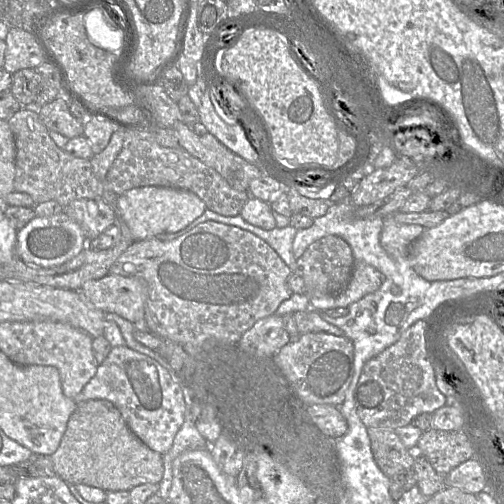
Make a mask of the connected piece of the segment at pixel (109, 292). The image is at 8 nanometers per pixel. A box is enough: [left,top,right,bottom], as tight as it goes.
[80,273,147,325]

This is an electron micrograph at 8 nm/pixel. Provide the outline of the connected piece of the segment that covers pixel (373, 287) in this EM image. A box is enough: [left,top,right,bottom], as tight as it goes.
[309,259,384,311]

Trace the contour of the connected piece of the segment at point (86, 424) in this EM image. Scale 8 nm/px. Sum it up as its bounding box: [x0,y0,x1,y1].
[51,399,163,491]

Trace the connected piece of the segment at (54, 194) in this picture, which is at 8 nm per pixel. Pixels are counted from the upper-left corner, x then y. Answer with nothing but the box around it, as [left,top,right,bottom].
[7,107,101,207]

